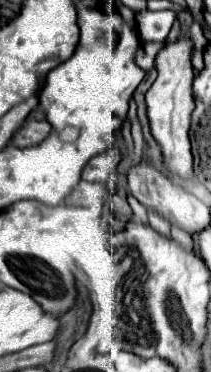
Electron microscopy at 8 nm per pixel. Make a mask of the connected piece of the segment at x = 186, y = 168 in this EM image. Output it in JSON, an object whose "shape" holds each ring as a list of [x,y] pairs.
{"shape":[[[185,36],[175,44],[165,44],[155,60],[155,68],[159,72],[157,80],[149,88],[147,100],[147,114],[151,122],[151,132],[161,146],[165,164],[169,170],[179,174],[181,178],[193,178],[193,156],[189,144],[189,126],[191,126],[191,112],[195,108],[191,82],[193,82],[193,68],[191,68],[191,38]]]}

